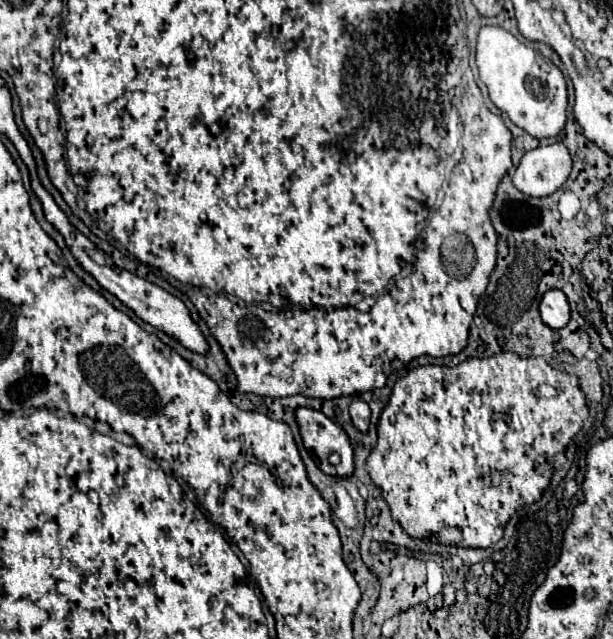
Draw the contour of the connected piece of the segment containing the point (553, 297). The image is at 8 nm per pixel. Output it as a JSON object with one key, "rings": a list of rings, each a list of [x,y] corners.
{"rings":[[[560,289],[546,291],[540,301],[540,317],[552,329],[564,327],[570,321],[570,303],[566,293]]]}

